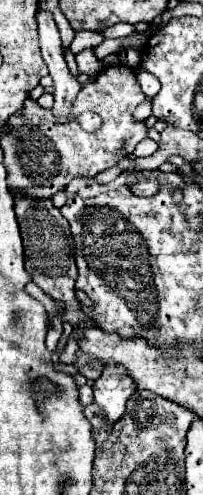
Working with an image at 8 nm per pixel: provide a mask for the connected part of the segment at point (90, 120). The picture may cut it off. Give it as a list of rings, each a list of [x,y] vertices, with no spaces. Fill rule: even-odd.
[[[93,112],[82,113],[77,120],[87,132],[95,132],[101,126],[101,118]]]

